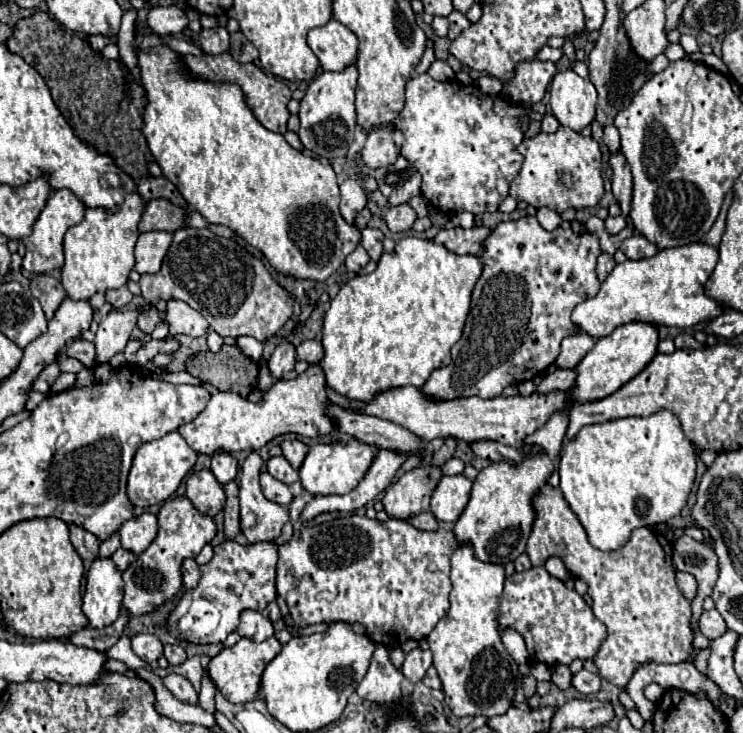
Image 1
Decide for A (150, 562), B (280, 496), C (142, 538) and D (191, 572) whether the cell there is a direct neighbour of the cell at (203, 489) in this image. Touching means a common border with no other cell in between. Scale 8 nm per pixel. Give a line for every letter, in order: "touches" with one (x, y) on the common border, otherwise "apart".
A: touches (197, 507)
B: apart
C: apart
D: apart

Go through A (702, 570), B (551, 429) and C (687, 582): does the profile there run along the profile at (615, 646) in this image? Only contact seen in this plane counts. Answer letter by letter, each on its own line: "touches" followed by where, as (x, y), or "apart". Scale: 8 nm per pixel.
A: touches (671, 558)
B: touches (535, 517)
C: touches (683, 594)

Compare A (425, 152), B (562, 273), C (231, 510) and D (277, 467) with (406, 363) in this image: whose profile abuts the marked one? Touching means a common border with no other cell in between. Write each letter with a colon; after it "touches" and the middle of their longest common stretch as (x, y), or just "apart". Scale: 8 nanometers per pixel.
A: apart
B: touches (464, 324)
C: apart
D: apart

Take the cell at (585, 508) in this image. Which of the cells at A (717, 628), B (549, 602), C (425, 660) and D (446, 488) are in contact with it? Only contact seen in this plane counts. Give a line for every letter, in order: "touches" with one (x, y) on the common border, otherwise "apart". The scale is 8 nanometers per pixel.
A: apart
B: apart
C: apart
D: apart

